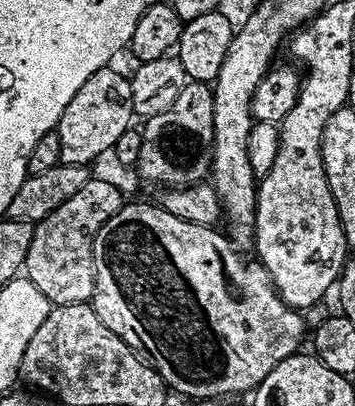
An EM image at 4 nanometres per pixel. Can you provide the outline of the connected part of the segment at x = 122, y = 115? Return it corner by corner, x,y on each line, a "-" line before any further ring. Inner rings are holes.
106,68
95,72
87,80
87,84
83,84
83,88
79,88
79,92
75,92
75,96
71,96
71,104
67,104
67,108
63,108
63,116
59,116
56,128
63,164
79,164
80,166
93,164
100,154
108,155
119,140
119,136
123,136
123,132
130,129
132,122
129,121
134,121
135,118
131,104
131,84
126,75
123,76
119,71
113,69

